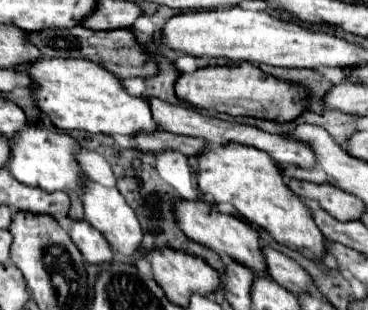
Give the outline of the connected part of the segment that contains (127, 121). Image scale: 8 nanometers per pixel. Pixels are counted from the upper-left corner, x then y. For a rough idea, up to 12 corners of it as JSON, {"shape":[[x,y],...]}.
{"shape":[[40,59],[32,95],[58,129],[158,131],[146,97],[90,61]]}

